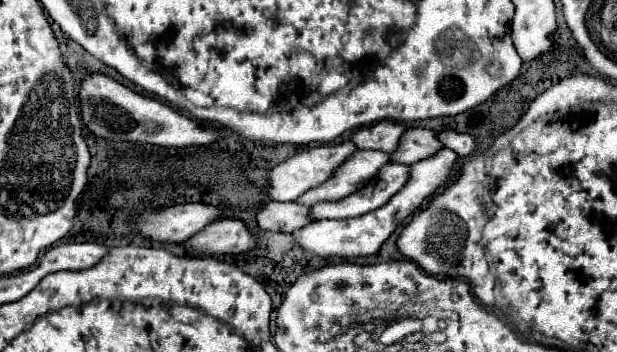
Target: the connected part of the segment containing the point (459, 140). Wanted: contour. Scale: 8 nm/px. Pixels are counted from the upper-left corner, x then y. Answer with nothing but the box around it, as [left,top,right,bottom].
[437,131,475,157]

